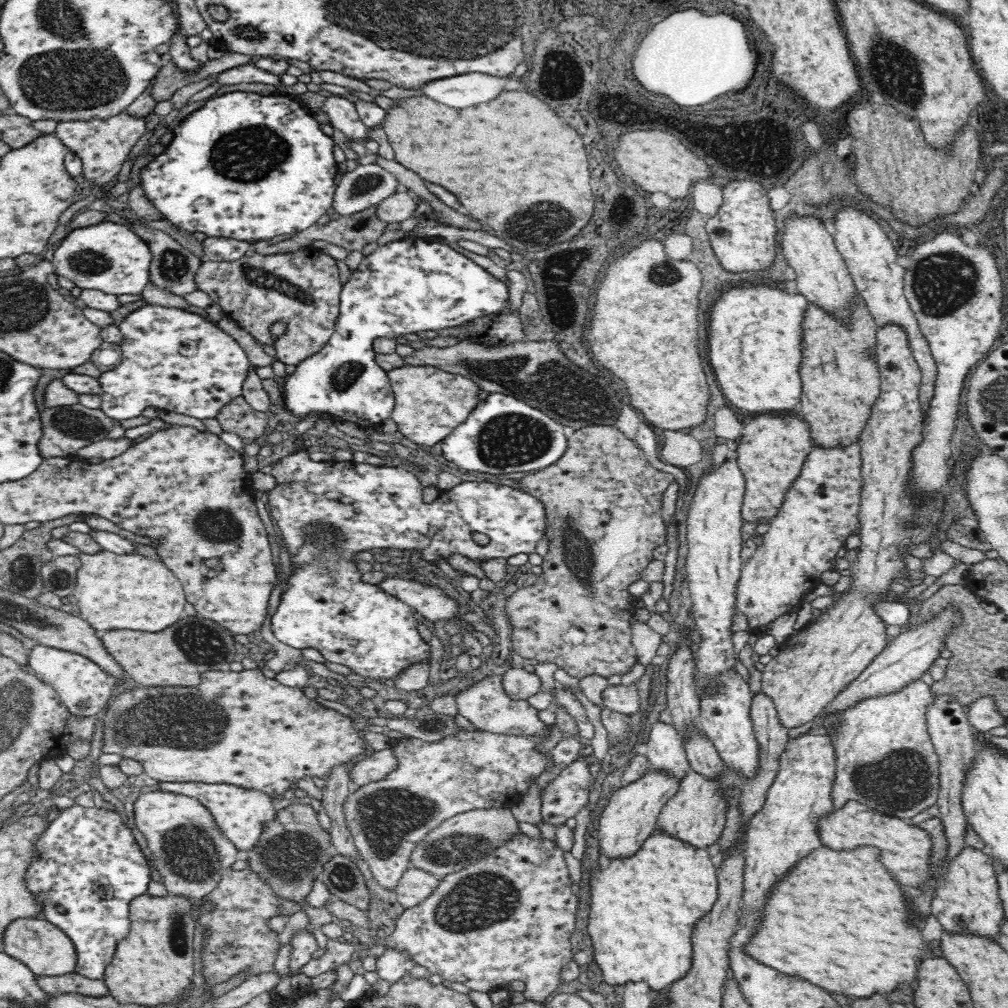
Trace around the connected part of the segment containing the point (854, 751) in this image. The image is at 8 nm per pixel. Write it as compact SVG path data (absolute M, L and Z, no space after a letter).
M921 679L900 692L859 700L853 707L825 716L825 734L836 747L835 777L831 790L833 805L842 808L848 801L858 801L888 816L908 820L937 804L939 797L940 758L927 729L927 708L933 701L931 687Z

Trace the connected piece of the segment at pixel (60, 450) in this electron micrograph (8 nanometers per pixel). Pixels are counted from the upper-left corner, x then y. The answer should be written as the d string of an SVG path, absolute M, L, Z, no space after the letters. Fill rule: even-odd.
M80 404L53 408L46 407L45 410L40 412L42 436L37 444L40 456L44 458L74 457L76 452L85 446L107 439L113 421L102 410L90 410L90 408L85 408Z

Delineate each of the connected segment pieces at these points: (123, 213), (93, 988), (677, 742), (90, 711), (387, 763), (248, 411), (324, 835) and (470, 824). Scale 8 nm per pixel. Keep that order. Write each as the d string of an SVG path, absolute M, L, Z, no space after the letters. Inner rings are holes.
M116 210L115 212L116 215L125 219L125 225L132 229L136 236L142 237L143 241L150 247L152 251L152 264L149 272L150 282L154 282L158 287L164 289L168 297L178 295L183 298L184 294L198 289L194 278L196 278L196 272L198 272L203 259L196 257L190 250L182 247L167 233L140 223L140 219L132 210Z
M68 973L60 976L38 976L36 975L39 987L48 995L58 993L76 993L92 997L106 996L109 988L105 980L92 980L80 974Z
M657 721L652 725L648 736L647 760L652 769L666 771L682 780L690 772L690 764L683 746L682 738L672 724Z
M35 645L29 655L28 668L40 678L40 681L44 681L58 692L70 714L77 718L90 717L105 710L115 683L103 668L80 654Z
M392 748L376 752L364 760L360 760L349 772L354 787L364 786L382 780L392 769L396 769L398 759L394 757Z
M242 395L232 399L230 404L226 404L216 414L215 419L220 423L223 432L233 432L242 439L255 440L266 434L269 428L266 413L252 409Z
M296 801L295 804L291 804L288 807L277 812L274 820L268 821L263 824L263 832L260 835L259 841L254 848L247 851L240 851L241 856L248 860L248 869L252 872L257 872L262 880L267 880L268 887L274 889L276 897L280 897L280 900L292 900L301 905L301 909L306 912L309 918L309 924L306 928L311 929L314 938L318 942L318 948L325 949L327 940L329 939L324 932L322 932L322 926L335 921L333 914L325 908L316 908L306 903L307 895L312 891L314 880L319 878L324 870L324 864L336 855L335 846L332 844L330 833L326 832L324 828L320 827L318 823L317 809L315 805L302 803L302 801Z
M480 808L463 812L444 820L431 830L413 849L410 866L436 875L438 878L458 872L472 863L489 857L504 841L518 833L518 821L510 809Z

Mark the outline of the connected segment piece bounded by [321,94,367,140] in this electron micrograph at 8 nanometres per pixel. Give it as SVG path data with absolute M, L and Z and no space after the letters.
M333 94L326 97L321 110L328 114L334 129L340 130L348 139L361 140L367 137L367 127L356 113L354 103L348 99Z

